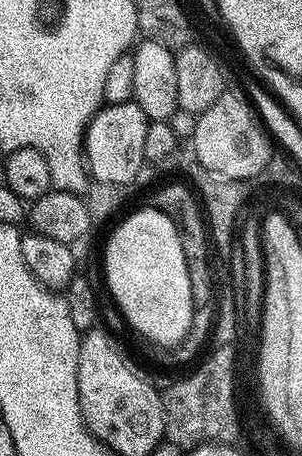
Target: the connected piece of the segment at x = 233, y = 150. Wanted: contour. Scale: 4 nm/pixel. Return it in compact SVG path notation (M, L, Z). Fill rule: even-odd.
M229 89L223 90L222 95L216 97L216 102L198 116L193 141L197 166L224 179L253 180L268 165L272 156L271 136L250 99L237 98Z

